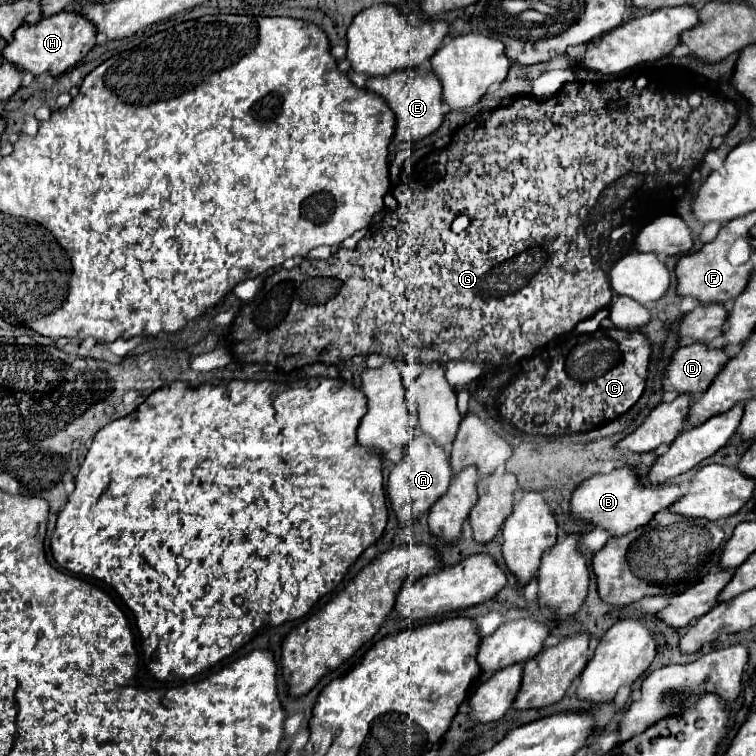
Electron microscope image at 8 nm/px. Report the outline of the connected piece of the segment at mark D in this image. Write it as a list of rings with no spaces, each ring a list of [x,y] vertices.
[[[700,342],[686,348],[678,348],[666,370],[662,388],[702,394],[728,360],[730,354],[724,348],[710,348],[708,344]]]

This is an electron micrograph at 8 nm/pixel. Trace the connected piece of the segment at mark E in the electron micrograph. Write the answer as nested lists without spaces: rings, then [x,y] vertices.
[[[406,68],[390,72],[388,76],[372,76],[366,82],[366,88],[380,94],[390,108],[396,112],[396,138],[398,140],[420,140],[436,132],[444,120],[442,112],[442,84],[432,68]]]

